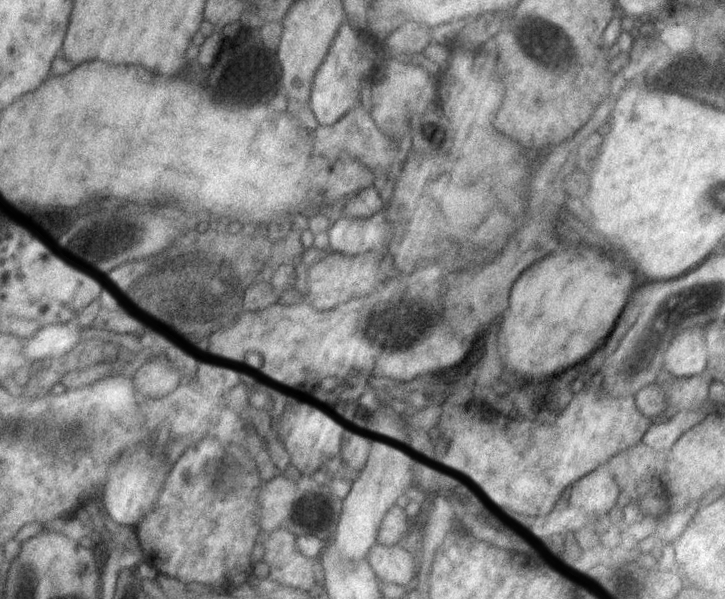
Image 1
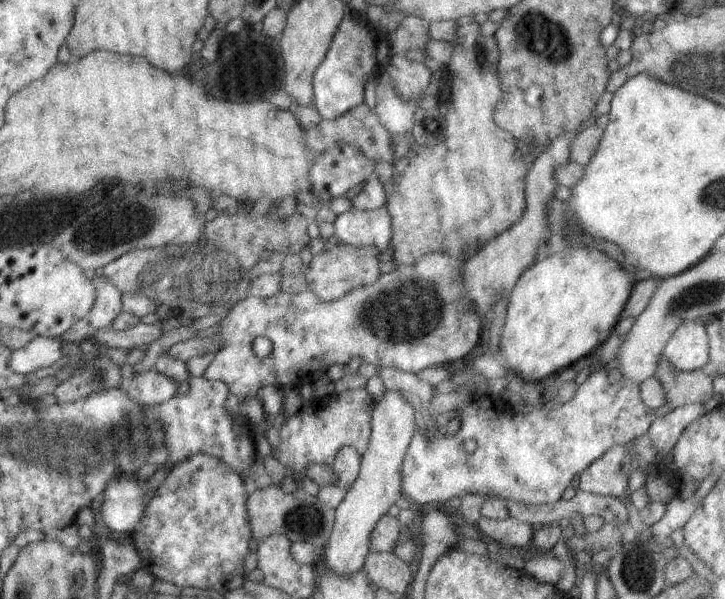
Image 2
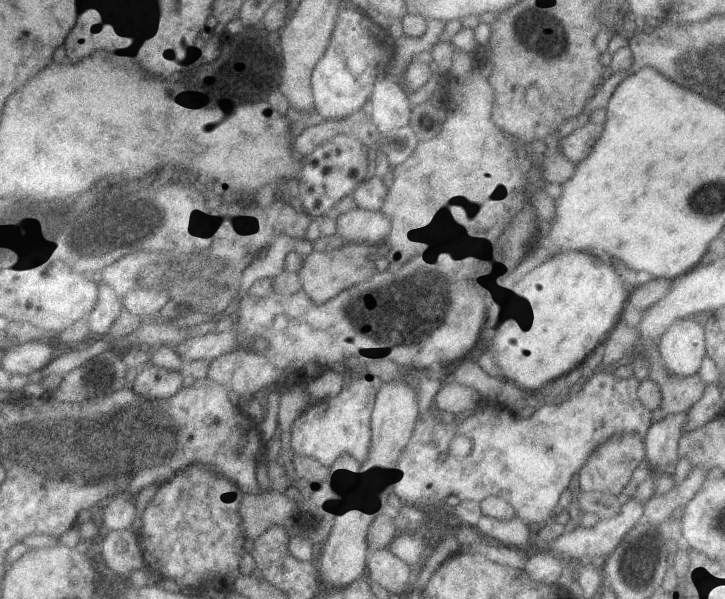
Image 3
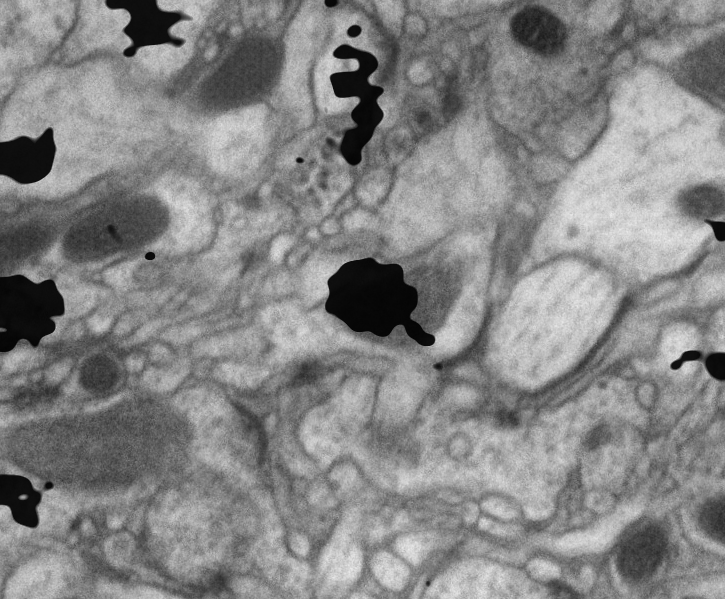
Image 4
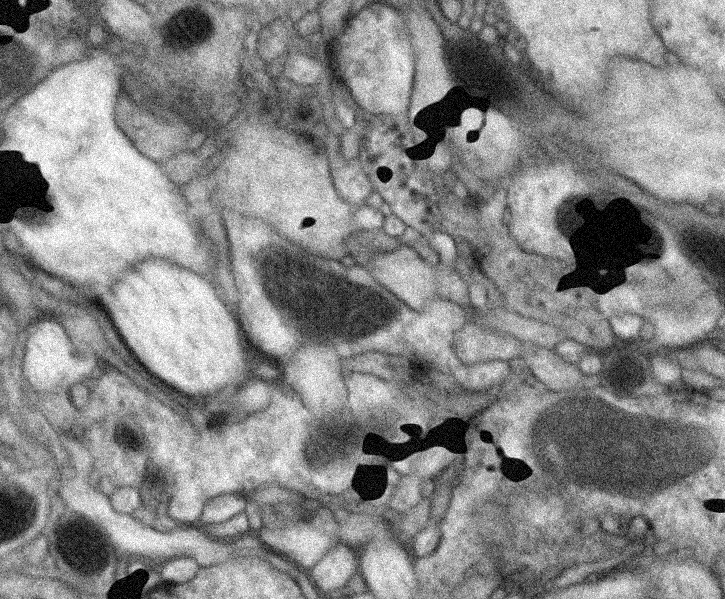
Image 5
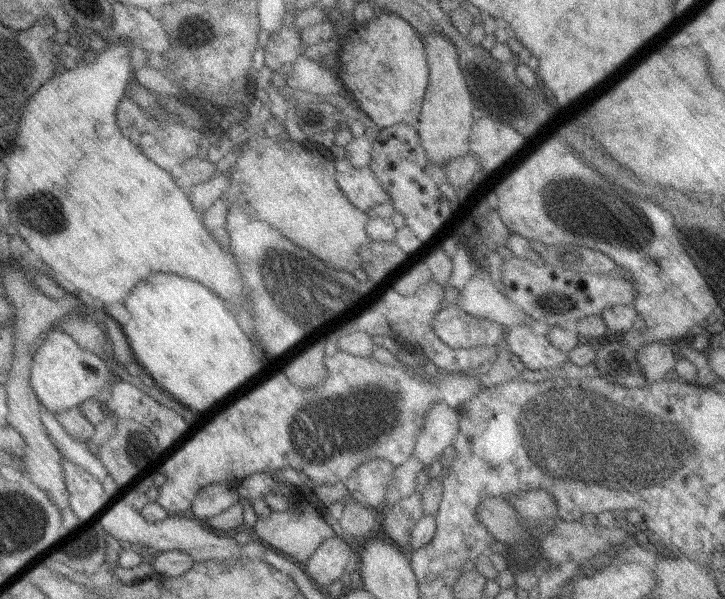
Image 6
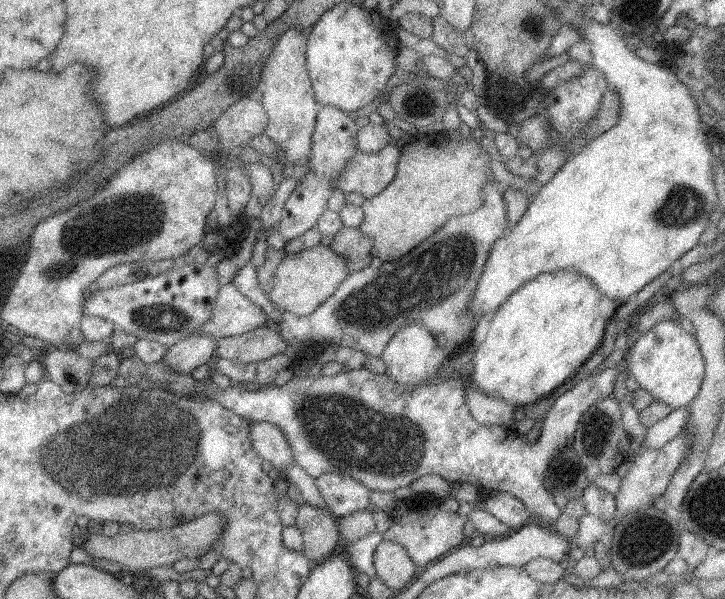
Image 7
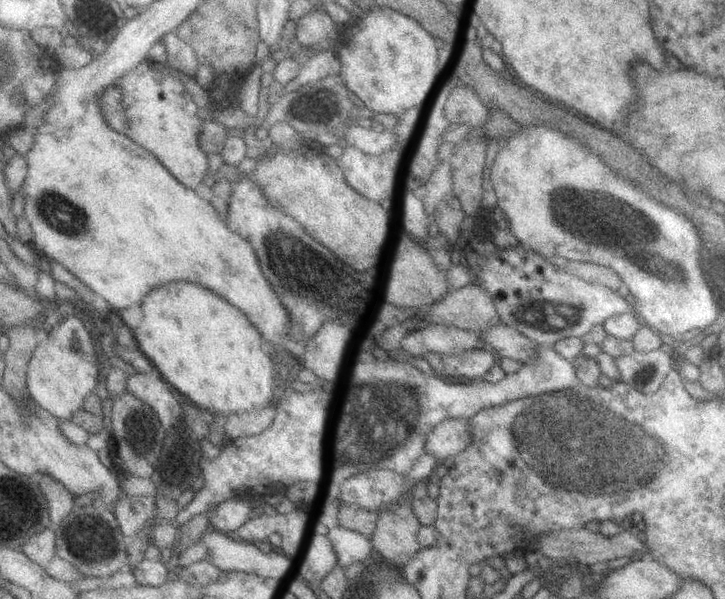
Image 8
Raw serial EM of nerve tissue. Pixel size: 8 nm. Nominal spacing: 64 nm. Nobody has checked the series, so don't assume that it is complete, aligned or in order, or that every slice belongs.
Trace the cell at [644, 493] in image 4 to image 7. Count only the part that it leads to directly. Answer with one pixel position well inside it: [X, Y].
[652, 471]

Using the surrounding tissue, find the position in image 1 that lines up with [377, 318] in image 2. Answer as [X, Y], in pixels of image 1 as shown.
[371, 327]

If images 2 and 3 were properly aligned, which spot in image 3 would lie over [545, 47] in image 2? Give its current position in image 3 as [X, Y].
[545, 47]

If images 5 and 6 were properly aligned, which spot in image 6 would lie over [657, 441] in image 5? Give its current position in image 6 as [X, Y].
[651, 434]

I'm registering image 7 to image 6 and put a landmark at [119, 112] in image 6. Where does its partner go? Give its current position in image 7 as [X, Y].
[610, 106]

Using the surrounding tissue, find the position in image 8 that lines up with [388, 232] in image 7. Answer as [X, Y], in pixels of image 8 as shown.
[359, 240]

